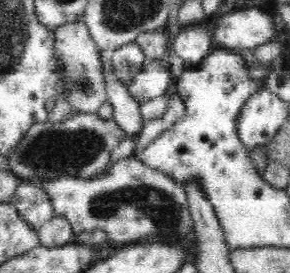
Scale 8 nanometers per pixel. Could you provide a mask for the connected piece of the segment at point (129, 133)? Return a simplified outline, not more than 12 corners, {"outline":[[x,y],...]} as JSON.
{"outline":[[100,51],[115,124],[136,140],[140,103],[118,81],[110,51]]}

